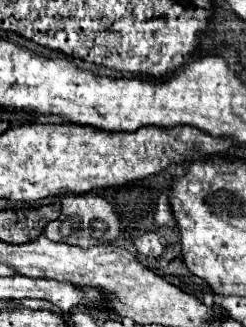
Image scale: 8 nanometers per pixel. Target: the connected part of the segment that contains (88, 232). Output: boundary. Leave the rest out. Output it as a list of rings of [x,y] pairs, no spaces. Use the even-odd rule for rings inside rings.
[[[67,195],[61,199],[61,215],[47,223],[43,235],[51,241],[77,245],[77,247],[93,247],[93,245],[109,245],[119,235],[119,217],[115,209],[103,199],[93,195]]]

